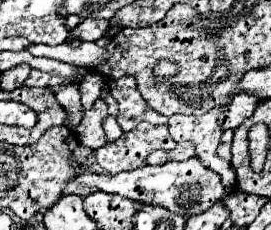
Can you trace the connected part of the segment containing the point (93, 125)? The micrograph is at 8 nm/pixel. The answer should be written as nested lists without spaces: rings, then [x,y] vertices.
[[[98,99],[92,109],[88,109],[82,118],[82,123],[78,125],[78,129],[74,129],[74,134],[81,145],[88,145],[92,149],[98,149],[108,143],[104,129],[104,117],[108,115],[106,103],[102,99]]]

